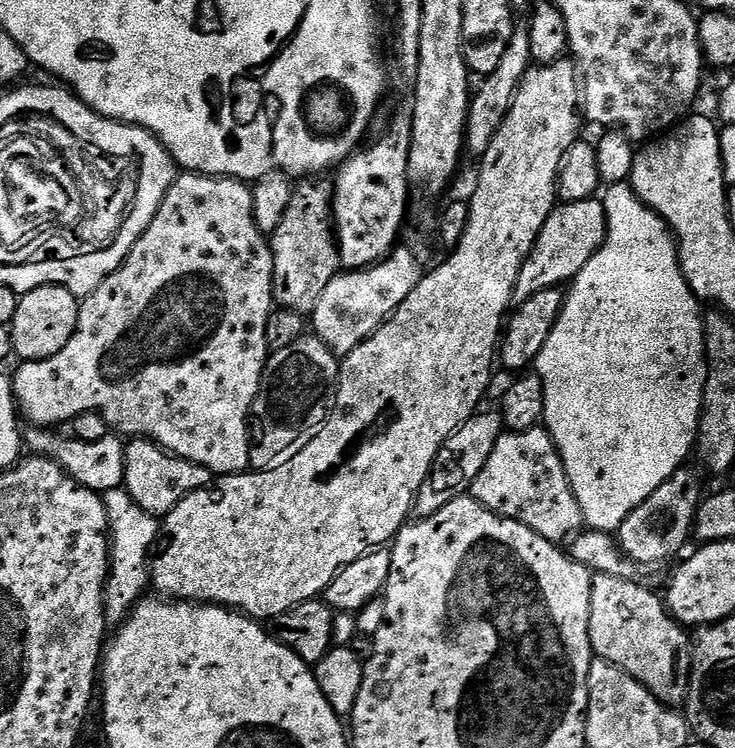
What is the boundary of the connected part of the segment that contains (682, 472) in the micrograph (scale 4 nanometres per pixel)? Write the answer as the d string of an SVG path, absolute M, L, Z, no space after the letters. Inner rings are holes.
M682 466L642 506L635 508L627 518L622 522L618 533L618 543L621 552L637 566L643 564L660 564L663 560L668 560L684 543L687 542L688 536L693 535L694 521L696 511L700 505L706 489L700 481L701 473L689 466ZM700 475L700 476L699 476Z

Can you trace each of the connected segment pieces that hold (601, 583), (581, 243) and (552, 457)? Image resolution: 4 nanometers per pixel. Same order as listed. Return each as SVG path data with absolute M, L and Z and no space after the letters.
M593 575L590 590L592 651L599 659L630 674L630 678L646 686L646 690L650 690L650 694L654 694L654 698L658 698L663 704L683 705L688 699L688 679L692 673L692 640L682 625L668 614L665 601L661 597L659 600L650 589L636 583L635 579L623 580L621 576Z
M599 199L569 200L557 203L555 210L546 218L546 226L538 234L512 291L512 304L526 302L547 288L560 288L576 279L576 275L594 258L594 254L604 245L604 235L608 233L608 219L603 203Z
M543 426L524 432L505 431L490 458L486 458L486 466L474 478L470 494L494 514L522 522L522 526L530 526L530 530L553 542L567 541L585 527L584 515L568 481L558 446Z

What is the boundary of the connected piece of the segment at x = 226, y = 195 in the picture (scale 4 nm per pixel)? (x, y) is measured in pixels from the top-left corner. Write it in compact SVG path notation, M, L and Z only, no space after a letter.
M185 171L177 175L174 186L166 190L162 206L156 207L154 222L127 249L124 264L114 274L110 274L94 290L94 294L83 297L76 333L54 354L45 360L23 361L16 376L11 377L12 392L25 421L36 426L67 425L78 414L96 412L106 421L113 433L124 438L143 438L152 440L174 456L201 464L213 474L235 476L249 471L250 465L250 413L252 403L258 394L260 375L264 372L264 363L270 355L266 342L266 322L270 318L274 301L272 299L272 279L274 278L274 258L269 237L258 230L254 222L252 209L252 188L245 181L206 176L199 172Z

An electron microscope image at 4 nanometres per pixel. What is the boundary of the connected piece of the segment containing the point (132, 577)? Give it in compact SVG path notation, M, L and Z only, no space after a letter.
M123 487L103 493L108 515L108 577L104 583L104 622L115 630L150 588L150 557L160 535L161 521L146 514Z

